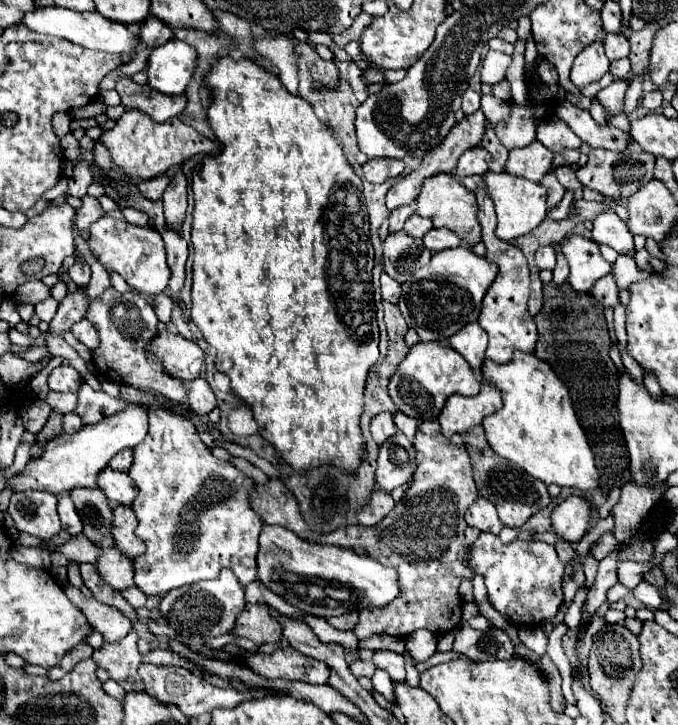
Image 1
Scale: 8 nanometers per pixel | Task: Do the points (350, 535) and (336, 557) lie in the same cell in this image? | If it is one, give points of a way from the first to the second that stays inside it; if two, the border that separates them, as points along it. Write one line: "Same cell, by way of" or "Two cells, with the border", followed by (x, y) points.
Two cells, with the border (265, 523), (287, 528), (287, 530), (291, 530), (291, 532), (297, 534), (299, 538), (307, 539), (308, 541), (330, 544), (348, 549), (354, 549)

